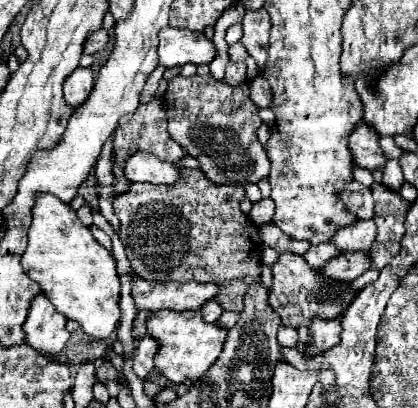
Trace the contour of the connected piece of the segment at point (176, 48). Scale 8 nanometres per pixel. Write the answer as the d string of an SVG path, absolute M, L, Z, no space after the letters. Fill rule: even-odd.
M166 27L158 35L158 55L164 67L182 67L186 63L202 65L216 57L216 47L200 31Z

